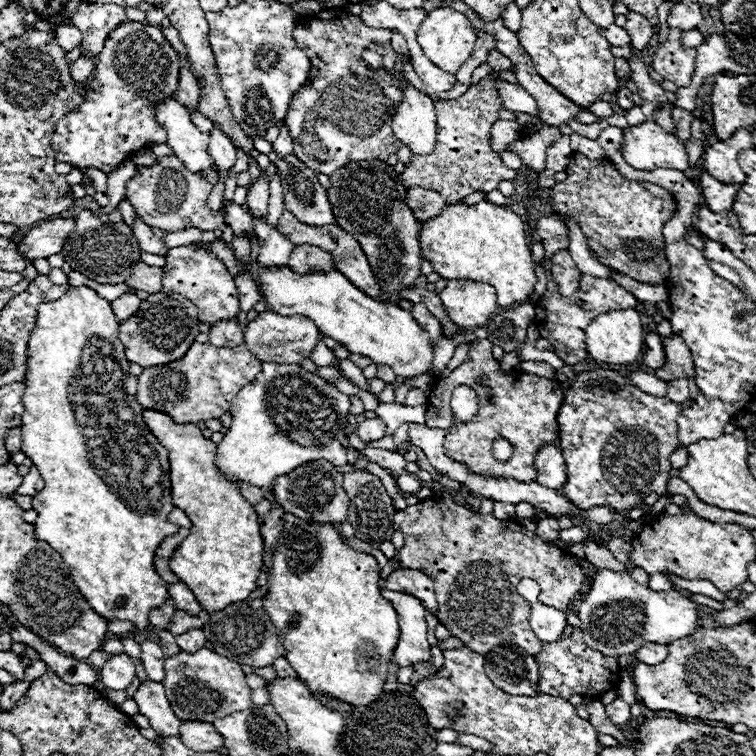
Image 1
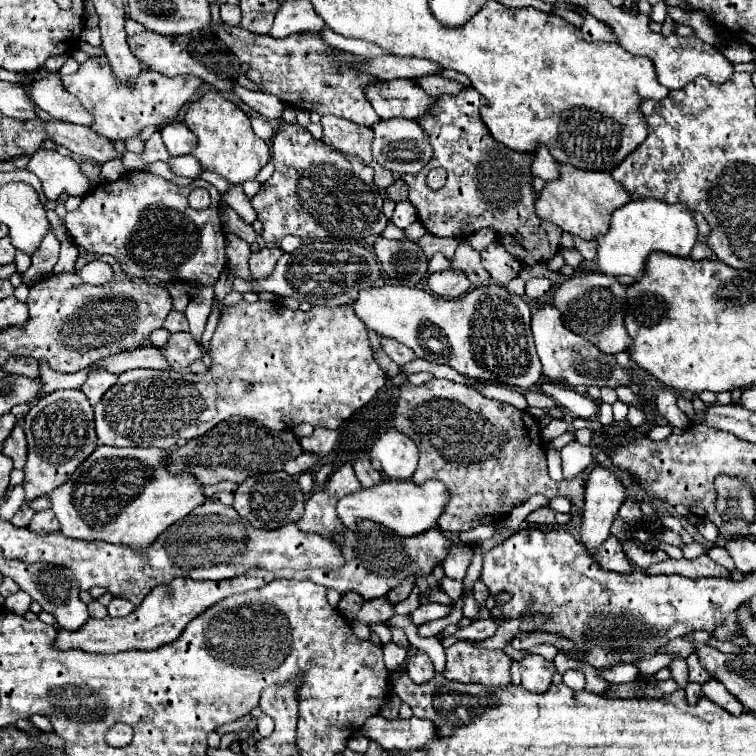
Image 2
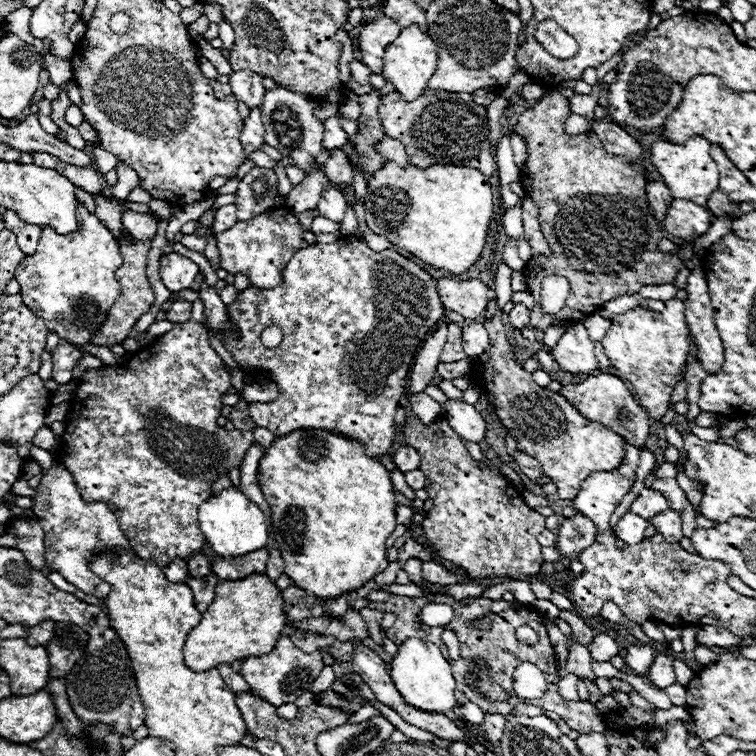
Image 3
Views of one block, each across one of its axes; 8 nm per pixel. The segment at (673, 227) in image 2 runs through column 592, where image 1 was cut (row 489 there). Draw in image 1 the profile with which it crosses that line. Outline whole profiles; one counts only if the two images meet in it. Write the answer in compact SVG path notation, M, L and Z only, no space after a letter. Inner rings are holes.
M264 362L260 376L252 380L246 388L242 388L242 392L238 392L238 396L234 398L234 404L230 408L232 426L224 434L224 440L218 444L216 466L230 482L238 484L244 480L262 490L272 488L272 482L276 476L284 472L292 472L298 464L304 464L310 460L324 458L324 460L330 460L334 466L344 466L346 454L342 450L340 440L346 434L348 410L350 410L350 396L326 384L316 374L306 372L298 364Z

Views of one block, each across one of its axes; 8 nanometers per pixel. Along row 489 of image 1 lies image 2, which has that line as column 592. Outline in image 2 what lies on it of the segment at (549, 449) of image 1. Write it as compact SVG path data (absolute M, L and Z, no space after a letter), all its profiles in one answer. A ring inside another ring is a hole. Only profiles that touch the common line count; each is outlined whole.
M608 536L606 542L600 544L600 548L592 552L592 560L610 572L620 572L620 574L632 572L632 564L626 558L622 550L622 542L616 536Z

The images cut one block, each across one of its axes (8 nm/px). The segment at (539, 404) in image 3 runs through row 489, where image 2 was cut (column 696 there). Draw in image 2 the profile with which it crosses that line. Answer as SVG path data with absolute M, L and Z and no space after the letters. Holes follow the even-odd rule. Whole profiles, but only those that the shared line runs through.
M706 554L694 558L694 560L662 560L658 564L652 564L646 568L646 574L680 574L680 576L688 576L692 580L696 578L704 578L704 576L716 576L716 578L732 578L730 572L716 564L714 560L710 560Z

